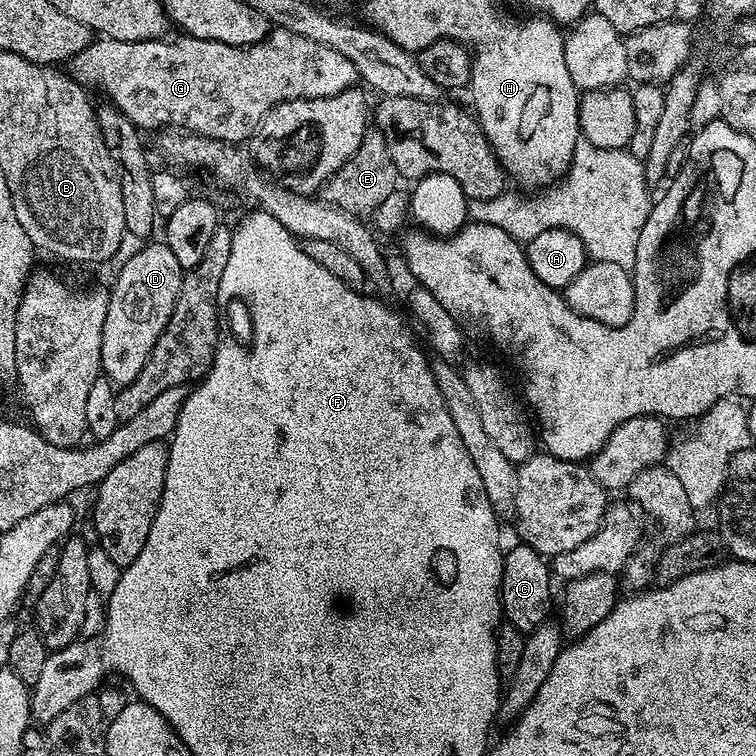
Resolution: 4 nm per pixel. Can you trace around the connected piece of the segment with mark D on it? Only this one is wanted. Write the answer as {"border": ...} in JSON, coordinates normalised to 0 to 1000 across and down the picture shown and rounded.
{"border":[[[216,320],[196,323],[185,328],[159,354],[148,381],[143,386],[140,426],[135,431],[135,479],[136,496],[149,509],[163,511],[183,500],[204,452],[214,442],[225,415],[235,399],[238,380],[243,372],[246,356],[230,341],[230,335]]]}

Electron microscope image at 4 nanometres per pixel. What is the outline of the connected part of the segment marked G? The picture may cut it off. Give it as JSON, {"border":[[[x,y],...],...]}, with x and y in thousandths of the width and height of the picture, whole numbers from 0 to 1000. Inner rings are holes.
{"border":[[[368,37],[356,41],[354,48],[347,56],[331,58],[321,63],[300,58],[299,56],[283,56],[282,53],[257,50],[247,45],[238,45],[234,49],[234,53],[228,53],[229,50],[213,50],[210,53],[184,53],[183,56],[132,50],[116,58],[114,66],[98,71],[94,79],[89,81],[87,94],[101,110],[110,111],[118,118],[127,116],[132,111],[134,119],[143,126],[139,128],[156,146],[161,146],[161,151],[167,151],[167,156],[172,156],[172,161],[177,161],[181,169],[187,172],[212,168],[217,168],[217,172],[242,172],[249,177],[276,180],[284,185],[295,185],[296,189],[308,193],[317,193],[321,185],[323,189],[332,187],[339,171],[344,168],[344,163],[349,160],[352,151],[357,146],[362,146],[362,140],[368,140],[380,132],[437,130],[442,124],[452,124],[458,118],[467,115],[474,106],[471,89],[468,87],[468,82],[463,82],[463,77],[452,77],[452,71],[447,71],[447,66],[439,66],[437,61],[426,61],[426,56],[410,56],[410,50],[399,50],[399,45],[389,45],[384,40]]]}

